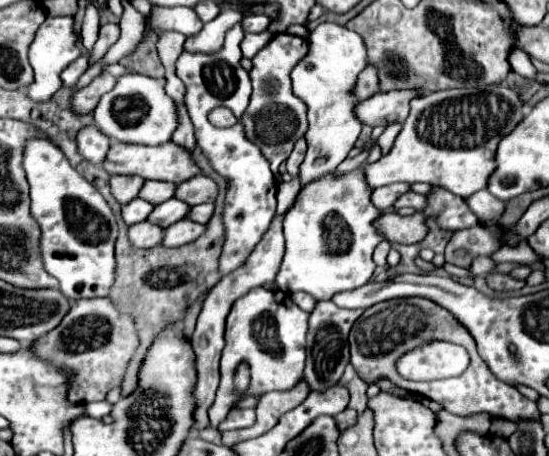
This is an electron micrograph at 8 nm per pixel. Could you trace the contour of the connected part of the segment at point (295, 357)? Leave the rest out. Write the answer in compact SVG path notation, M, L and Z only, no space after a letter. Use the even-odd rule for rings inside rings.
M253 287L249 293L239 297L229 315L225 329L225 349L221 357L221 385L217 399L209 407L209 427L217 429L219 423L227 417L227 411L237 401L231 391L231 375L239 361L249 363L251 387L245 395L265 395L267 391L285 391L291 389L303 377L305 365L305 333L307 333L307 315L301 311L287 293L267 291L263 287Z

